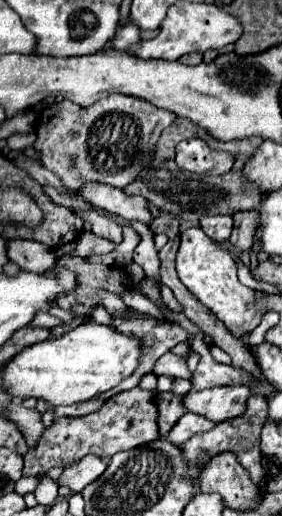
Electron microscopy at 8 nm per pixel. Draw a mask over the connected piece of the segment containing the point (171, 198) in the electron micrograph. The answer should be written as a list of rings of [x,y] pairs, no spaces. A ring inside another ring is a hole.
[[[178,117],[178,119],[174,119],[172,127],[166,127],[162,131],[162,135],[156,143],[156,149],[154,149],[152,163],[148,167],[144,167],[144,171],[140,171],[140,175],[132,183],[128,183],[122,191],[128,195],[146,197],[158,211],[170,213],[182,221],[198,221],[200,217],[206,217],[206,215],[234,215],[236,211],[250,211],[250,209],[260,211],[258,191],[252,185],[246,185],[246,181],[242,177],[244,163],[256,151],[256,147],[260,147],[260,143],[262,143],[260,137],[248,137],[248,139],[236,139],[236,141],[224,143],[224,141],[214,139],[206,129],[198,127],[190,119]],[[190,137],[204,139],[212,149],[230,151],[236,157],[234,167],[220,177],[200,177],[200,175],[194,175],[190,171],[182,171],[174,163],[174,147],[182,139],[190,139]],[[244,185],[246,185],[246,189],[244,189]]]

